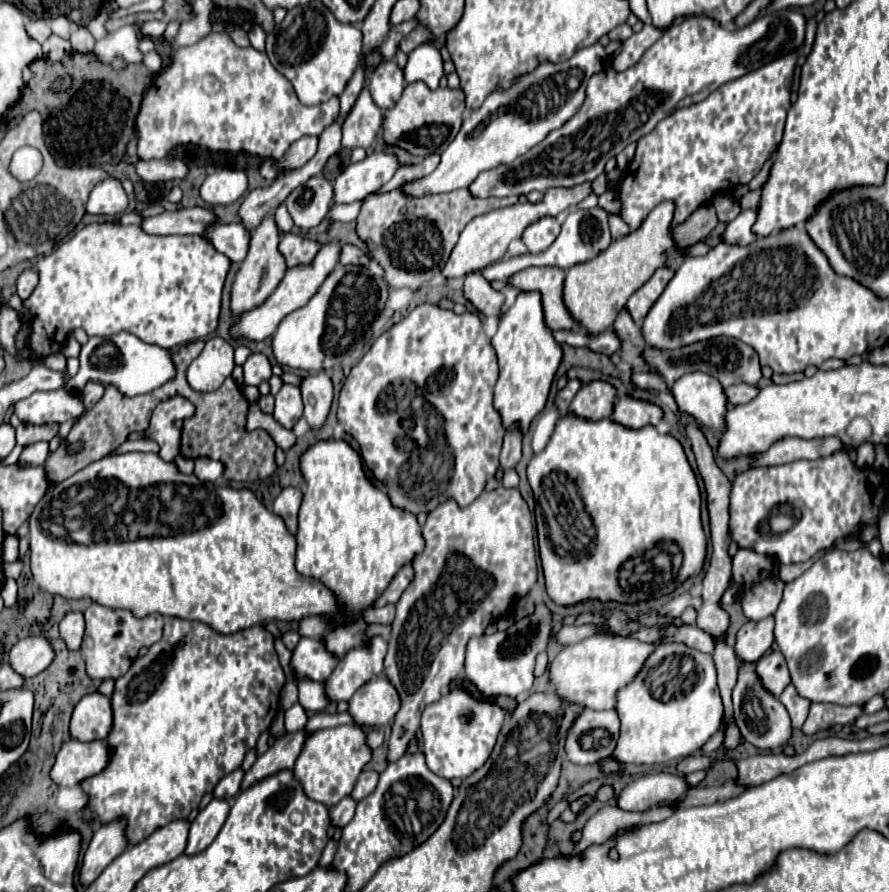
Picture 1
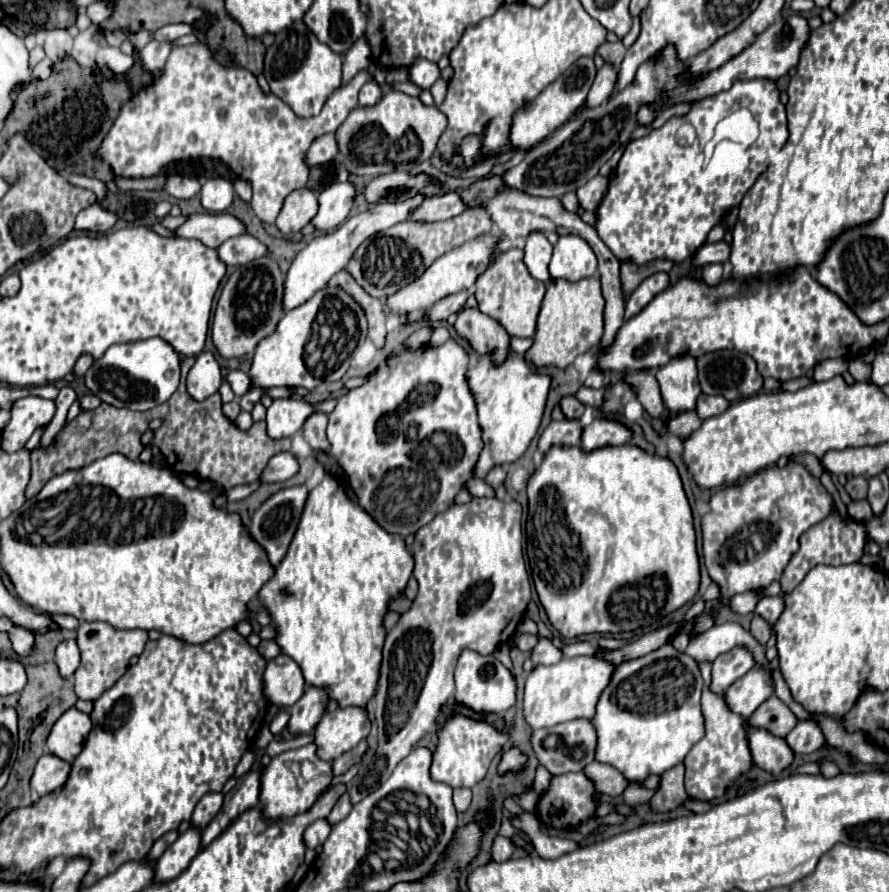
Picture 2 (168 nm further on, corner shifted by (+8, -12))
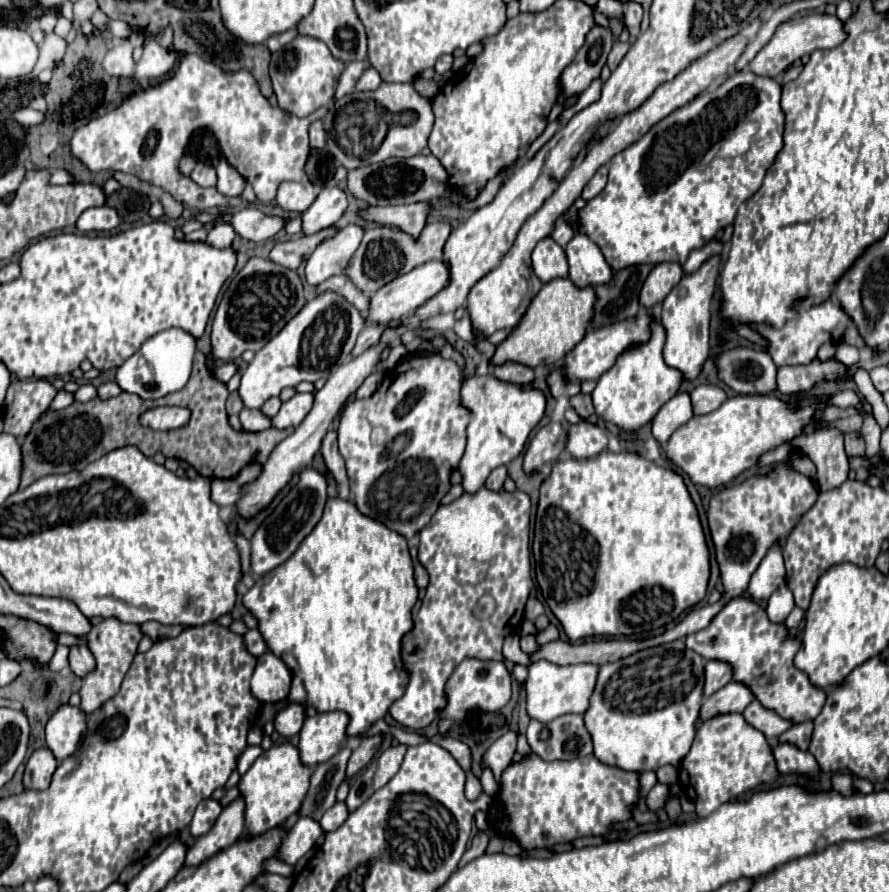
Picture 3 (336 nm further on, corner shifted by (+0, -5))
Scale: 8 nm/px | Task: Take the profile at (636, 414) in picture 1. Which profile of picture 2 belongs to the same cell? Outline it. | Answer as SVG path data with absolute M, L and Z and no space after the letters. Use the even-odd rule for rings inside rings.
M596 418L590 426L582 430L580 448L584 452L592 452L602 446L622 446L622 444L628 444L630 438L632 438L632 432L620 422Z

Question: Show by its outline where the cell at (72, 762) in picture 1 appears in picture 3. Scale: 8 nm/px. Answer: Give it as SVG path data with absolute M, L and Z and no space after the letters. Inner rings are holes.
M48 747L36 749L28 759L28 765L24 771L24 785L28 789L48 789L58 765L60 765L58 759Z

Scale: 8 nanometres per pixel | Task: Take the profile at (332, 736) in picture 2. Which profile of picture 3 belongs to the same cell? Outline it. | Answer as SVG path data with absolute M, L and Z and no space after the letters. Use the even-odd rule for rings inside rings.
M344 711L312 713L300 731L298 749L302 763L314 767L336 755L350 739L348 723L350 717Z

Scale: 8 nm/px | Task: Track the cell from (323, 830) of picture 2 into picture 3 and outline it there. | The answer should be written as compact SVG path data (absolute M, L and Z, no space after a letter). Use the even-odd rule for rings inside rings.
M302 817L290 831L288 831L288 839L284 839L284 851L280 851L280 855L284 855L284 863L296 863L300 861L310 849L312 845L318 841L318 837L322 835L322 827L320 821L312 819L312 817Z

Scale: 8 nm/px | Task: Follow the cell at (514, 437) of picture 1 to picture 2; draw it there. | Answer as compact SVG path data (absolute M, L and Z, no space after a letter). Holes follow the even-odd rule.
M494 466L490 472L488 472L488 476L484 478L494 490L504 482L504 478L506 478L506 472L502 470L502 466Z

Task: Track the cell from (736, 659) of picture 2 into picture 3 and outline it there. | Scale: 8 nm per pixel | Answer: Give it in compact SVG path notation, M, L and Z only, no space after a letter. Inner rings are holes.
M710 659L706 663L706 685L704 685L704 697L710 697L712 693L716 693L718 689L722 689L726 683L730 683L734 677L734 669L732 665L724 663L724 661L716 661Z

